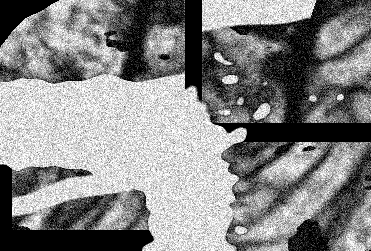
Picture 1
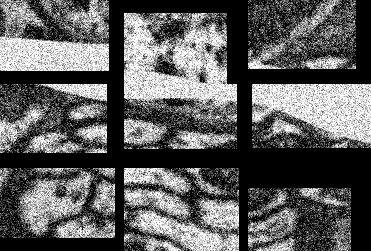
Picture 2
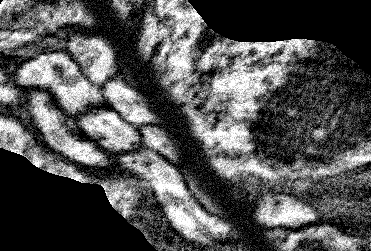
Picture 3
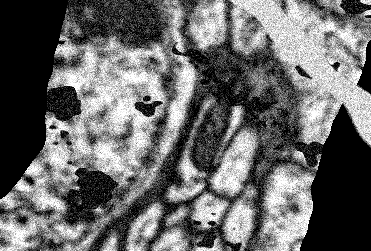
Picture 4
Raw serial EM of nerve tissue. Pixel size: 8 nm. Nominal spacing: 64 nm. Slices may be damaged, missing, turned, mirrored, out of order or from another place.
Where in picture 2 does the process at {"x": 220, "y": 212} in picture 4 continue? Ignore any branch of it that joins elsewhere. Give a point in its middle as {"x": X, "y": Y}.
{"x": 137, "y": 197}

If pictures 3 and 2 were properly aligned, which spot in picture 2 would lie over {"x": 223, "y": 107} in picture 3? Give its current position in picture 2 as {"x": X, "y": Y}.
{"x": 203, "y": 54}

